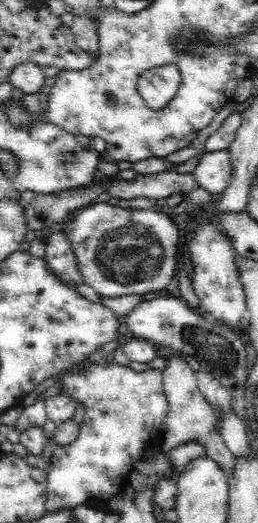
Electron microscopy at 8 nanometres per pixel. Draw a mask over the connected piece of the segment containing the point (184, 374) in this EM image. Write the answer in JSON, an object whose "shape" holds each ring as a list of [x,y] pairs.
{"shape":[[[180,351],[170,352],[166,360],[166,368],[164,368],[163,385],[169,403],[169,412],[161,430],[162,448],[167,453],[177,444],[191,440],[200,441],[202,445],[206,445],[206,456],[212,458],[220,466],[222,472],[225,472],[225,477],[230,479],[232,472],[236,470],[236,458],[223,443],[220,434],[213,431],[214,415],[212,415],[211,405],[200,392],[195,371],[184,359],[184,355]]]}

